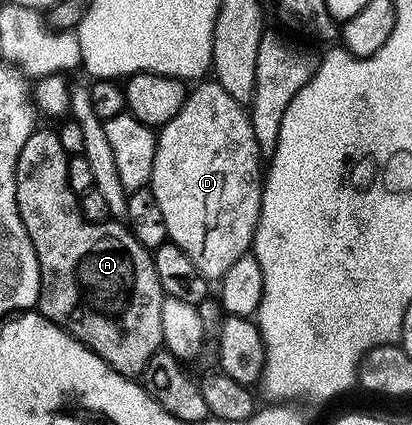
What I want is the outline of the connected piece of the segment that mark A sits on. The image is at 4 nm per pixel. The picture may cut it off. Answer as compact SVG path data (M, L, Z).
M37 126L36 130L26 137L26 145L18 153L16 162L16 200L18 201L18 213L22 217L22 225L26 225L26 233L36 250L38 265L40 266L40 301L38 304L39 314L52 323L57 323L61 329L75 337L82 345L86 345L96 356L106 364L112 367L119 375L129 377L143 376L146 369L146 361L154 357L154 353L161 350L163 344L162 333L162 301L165 297L162 285L158 281L158 273L154 269L152 260L152 251L140 244L127 226L120 221L105 221L103 223L91 223L82 217L80 212L80 201L78 196L70 189L70 181L66 181L66 165L68 164L69 155L66 149L62 149L62 144L58 141L58 133L51 126Z

